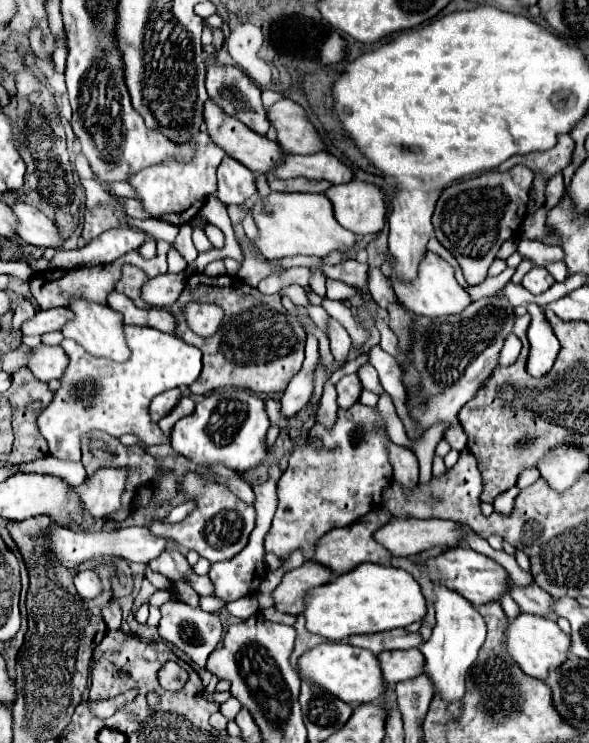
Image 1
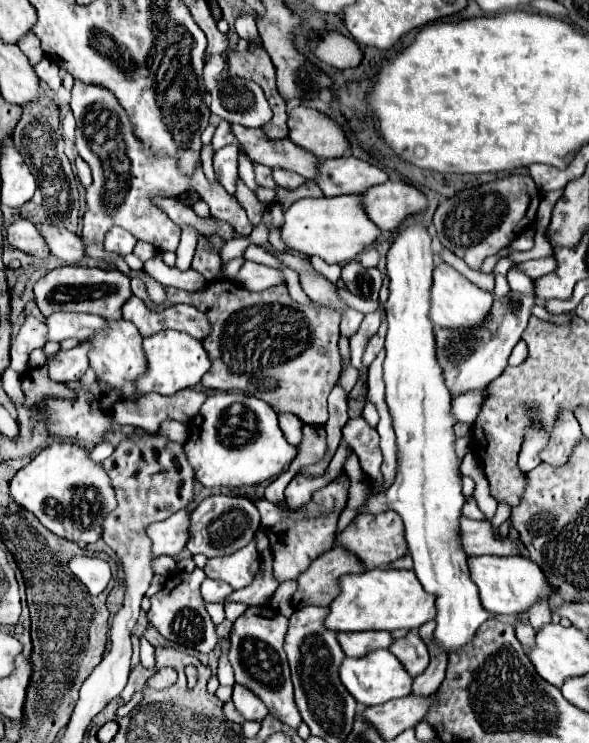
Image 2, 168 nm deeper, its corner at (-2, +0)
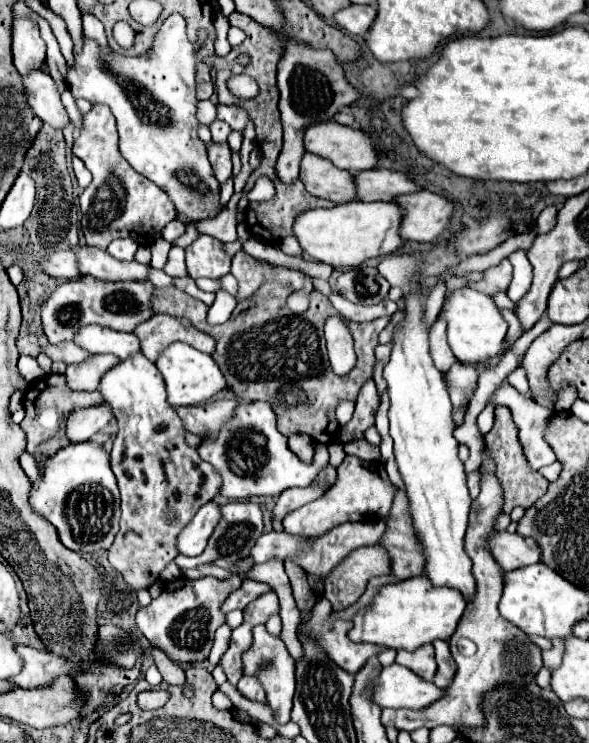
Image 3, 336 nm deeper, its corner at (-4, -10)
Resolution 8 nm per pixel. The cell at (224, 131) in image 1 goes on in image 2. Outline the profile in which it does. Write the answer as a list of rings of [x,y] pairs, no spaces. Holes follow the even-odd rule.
[[[231,124],[231,130],[233,130],[233,136],[237,138],[239,148],[251,162],[257,162],[269,168],[291,170],[301,174],[307,180],[315,178],[319,160],[311,152],[293,144],[289,138],[271,140],[261,128],[249,130],[245,126],[233,126],[233,124]]]

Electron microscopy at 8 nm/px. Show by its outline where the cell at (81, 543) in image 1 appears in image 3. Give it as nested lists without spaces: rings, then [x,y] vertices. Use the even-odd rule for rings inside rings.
[[[217,502],[203,504],[195,514],[195,518],[191,520],[191,524],[179,534],[177,538],[179,552],[185,556],[199,556],[205,550],[207,540],[215,530],[215,524],[219,524],[219,516],[221,512]]]

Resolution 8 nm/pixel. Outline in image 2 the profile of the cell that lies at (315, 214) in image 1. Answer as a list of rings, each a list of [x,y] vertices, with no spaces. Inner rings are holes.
[[[333,196],[333,198],[305,198],[291,204],[283,214],[281,240],[299,252],[319,256],[327,264],[353,260],[379,236],[379,228],[367,218],[361,208],[361,196]]]

